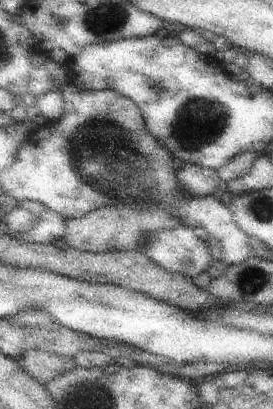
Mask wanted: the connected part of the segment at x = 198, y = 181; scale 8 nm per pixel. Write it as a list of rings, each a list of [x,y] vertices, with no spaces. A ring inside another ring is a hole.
[[[192,163],[182,165],[178,178],[179,183],[195,195],[212,195],[219,187],[223,187],[218,171],[202,165]]]

